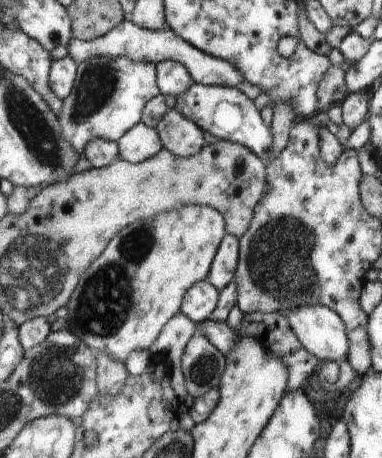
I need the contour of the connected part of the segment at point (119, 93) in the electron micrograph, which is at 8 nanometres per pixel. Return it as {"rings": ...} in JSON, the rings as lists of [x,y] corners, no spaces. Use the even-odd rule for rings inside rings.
{"rings":[[[92,56],[77,64],[74,86],[62,102],[62,112],[57,115],[60,123],[60,134],[64,140],[75,147],[78,154],[83,154],[95,138],[118,142],[128,130],[139,124],[142,110],[148,100],[162,94],[158,85],[158,67],[151,62],[132,62],[131,58],[110,58],[110,56]]]}

